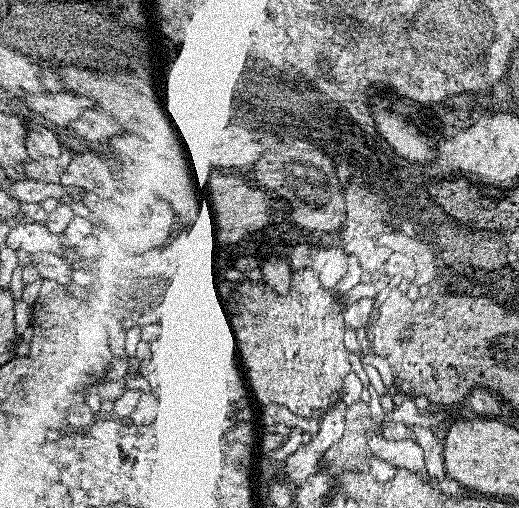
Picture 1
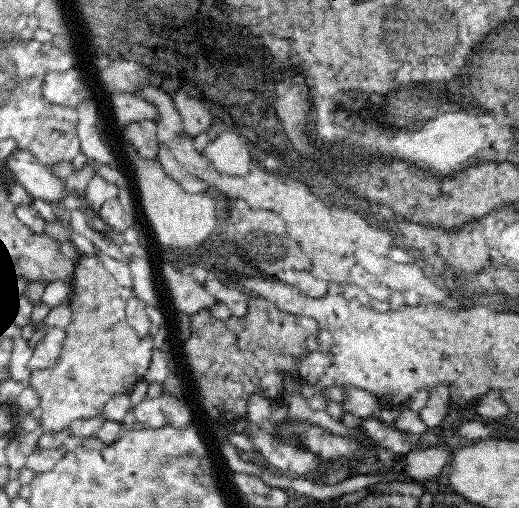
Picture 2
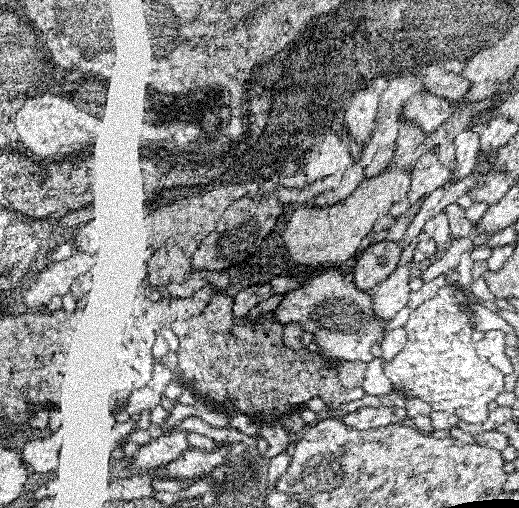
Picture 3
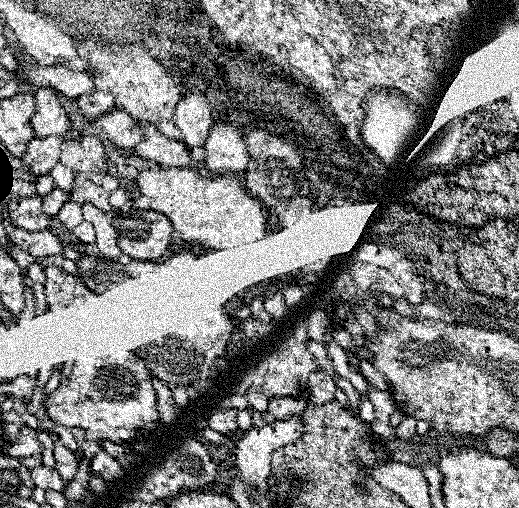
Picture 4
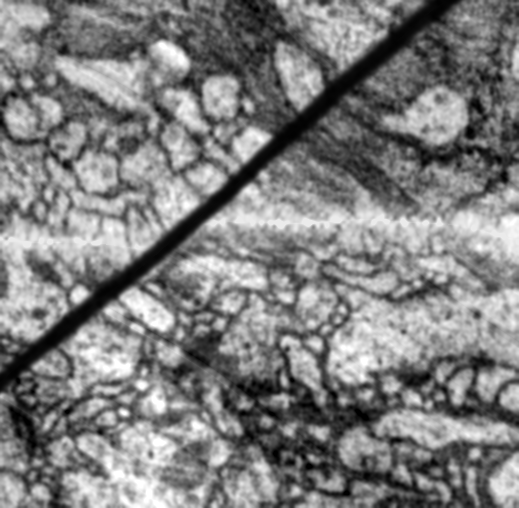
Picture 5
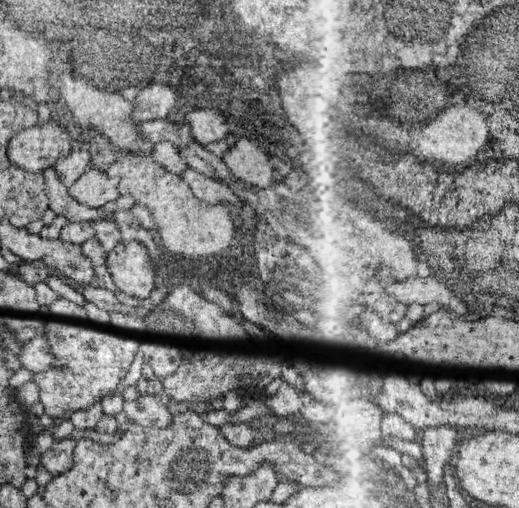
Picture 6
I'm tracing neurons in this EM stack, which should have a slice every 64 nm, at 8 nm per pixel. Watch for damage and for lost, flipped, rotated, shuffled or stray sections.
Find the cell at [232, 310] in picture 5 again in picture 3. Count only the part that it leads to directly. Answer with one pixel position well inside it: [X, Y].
[295, 337]

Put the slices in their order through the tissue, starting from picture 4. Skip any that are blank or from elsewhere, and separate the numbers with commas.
4, 1, 3, 2, 6, 5

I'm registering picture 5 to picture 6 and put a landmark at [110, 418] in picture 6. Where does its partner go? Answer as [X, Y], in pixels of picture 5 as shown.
[110, 413]

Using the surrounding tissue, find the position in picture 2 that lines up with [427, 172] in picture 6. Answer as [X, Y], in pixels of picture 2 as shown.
[413, 172]

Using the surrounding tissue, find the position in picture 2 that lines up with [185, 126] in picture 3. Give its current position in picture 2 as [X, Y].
[369, 137]

